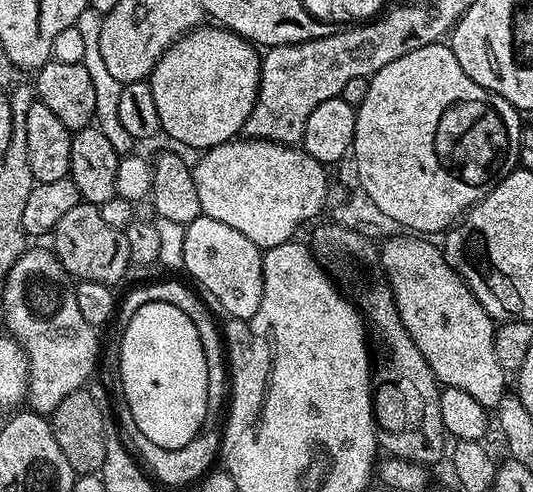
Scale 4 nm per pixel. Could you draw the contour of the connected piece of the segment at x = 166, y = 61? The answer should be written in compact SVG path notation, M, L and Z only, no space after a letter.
M198 27L179 41L157 61L147 78L155 99L160 128L163 133L181 145L190 145L196 151L214 149L224 141L234 140L244 130L247 119L255 107L259 83L261 82L262 54L258 46L224 27L205 29Z

